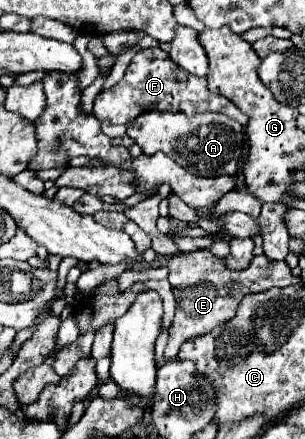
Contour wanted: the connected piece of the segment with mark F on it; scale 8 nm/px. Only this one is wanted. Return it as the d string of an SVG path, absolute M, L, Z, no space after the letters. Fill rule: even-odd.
M160 47L144 49L136 53L126 69L124 79L112 89L102 91L94 101L94 115L96 119L100 119L100 123L126 125L144 111L170 111L170 113L186 113L186 115L214 111L214 113L224 113L242 125L248 123L248 117L230 99L208 91L206 77L190 75L188 71L172 63L172 59L168 59L168 53L164 53Z

